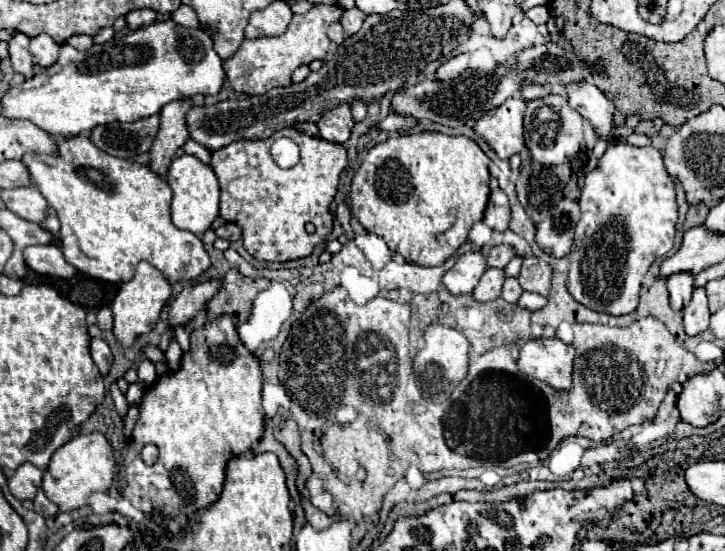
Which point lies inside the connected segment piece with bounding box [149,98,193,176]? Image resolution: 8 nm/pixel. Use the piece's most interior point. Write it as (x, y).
(173, 133)

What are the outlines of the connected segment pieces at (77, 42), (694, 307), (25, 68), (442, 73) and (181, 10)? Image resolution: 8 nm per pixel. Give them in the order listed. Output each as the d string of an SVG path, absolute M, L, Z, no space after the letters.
M75 34L75 36L71 36L69 40L67 40L73 48L77 48L77 50L87 50L91 44L93 44L93 38L91 36L85 36L85 34Z
M695 288L691 302L683 308L683 324L685 324L685 332L689 336L701 334L709 328L709 306L707 306L707 294L705 288Z
M13 34L7 44L9 44L9 58L13 64L13 70L31 78L33 76L33 60L31 60L31 54L27 50L29 38L23 34Z
M465 52L465 54L457 54L457 56L449 58L447 62L443 62L443 64L437 68L435 78L437 78L437 80L451 80L451 78L459 76L459 74L469 66L469 56L471 56L471 54Z
M179 6L179 8L171 14L171 18L173 18L177 24L187 26L187 28L197 28L197 26L199 26L199 18L197 18L197 14L195 14L195 10L193 10L191 6Z

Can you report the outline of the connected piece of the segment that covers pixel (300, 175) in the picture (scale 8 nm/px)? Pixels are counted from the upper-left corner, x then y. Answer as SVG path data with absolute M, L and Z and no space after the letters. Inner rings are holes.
M279 130L267 140L237 140L225 148L219 148L211 156L211 168L215 170L219 184L221 184L221 218L235 222L243 228L243 244L251 256L257 260L267 260L267 262L287 262L295 258L309 256L313 248L331 232L333 226L333 216L329 212L329 204L333 202L339 186L339 174L347 166L347 152L341 144L327 142L323 138L309 138L305 134L299 134L295 130ZM287 136L291 138L299 148L301 148L301 160L297 166L289 170L281 170L271 154L269 148L271 144ZM311 222L315 224L315 232L309 234L305 230L305 224Z

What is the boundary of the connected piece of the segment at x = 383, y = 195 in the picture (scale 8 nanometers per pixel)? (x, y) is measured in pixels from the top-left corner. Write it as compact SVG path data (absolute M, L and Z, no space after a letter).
M417 132L389 138L373 146L351 184L351 214L359 218L367 232L381 236L391 252L419 266L439 266L451 258L467 240L467 232L483 218L489 200L489 158L467 136L449 136L443 132Z

